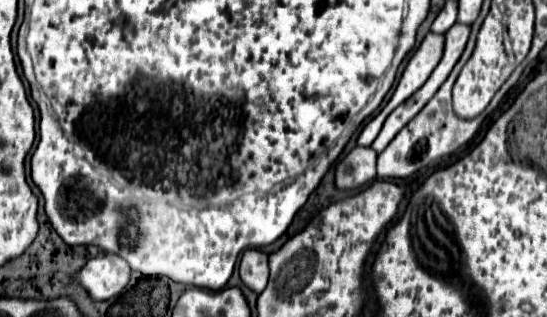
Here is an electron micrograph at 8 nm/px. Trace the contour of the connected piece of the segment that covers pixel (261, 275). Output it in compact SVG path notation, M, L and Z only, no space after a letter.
M248 249L240 261L240 279L250 291L260 295L268 283L268 255Z

